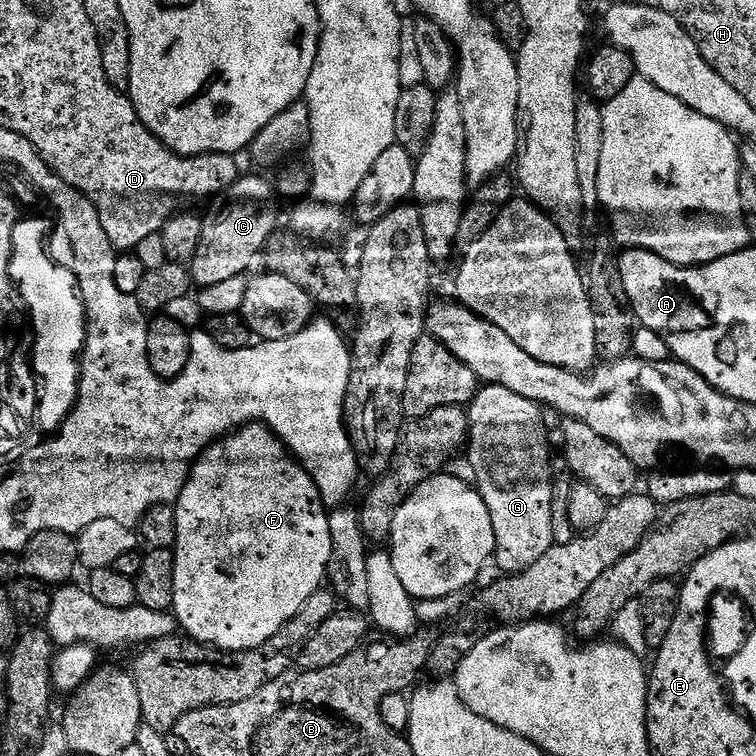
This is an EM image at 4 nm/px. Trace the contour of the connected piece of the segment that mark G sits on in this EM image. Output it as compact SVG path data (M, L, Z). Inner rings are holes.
M497 384L481 387L466 408L466 457L474 466L475 489L490 510L490 536L496 539L496 564L501 573L515 574L534 566L553 546L552 453L544 408Z

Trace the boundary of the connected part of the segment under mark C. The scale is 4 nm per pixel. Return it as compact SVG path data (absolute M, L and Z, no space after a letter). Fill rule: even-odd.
M244 174L211 201L212 213L203 217L202 242L190 261L193 285L205 288L244 276L247 268L257 263L267 239L278 228L276 200L278 193L271 179Z

